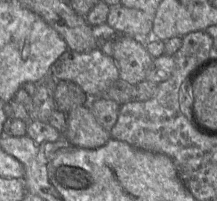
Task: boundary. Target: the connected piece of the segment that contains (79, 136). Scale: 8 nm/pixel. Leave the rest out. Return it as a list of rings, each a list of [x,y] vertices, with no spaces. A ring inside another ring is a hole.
[[[89,104],[79,106],[67,114],[68,129],[63,137],[72,145],[84,149],[96,149],[111,138],[93,115]]]

